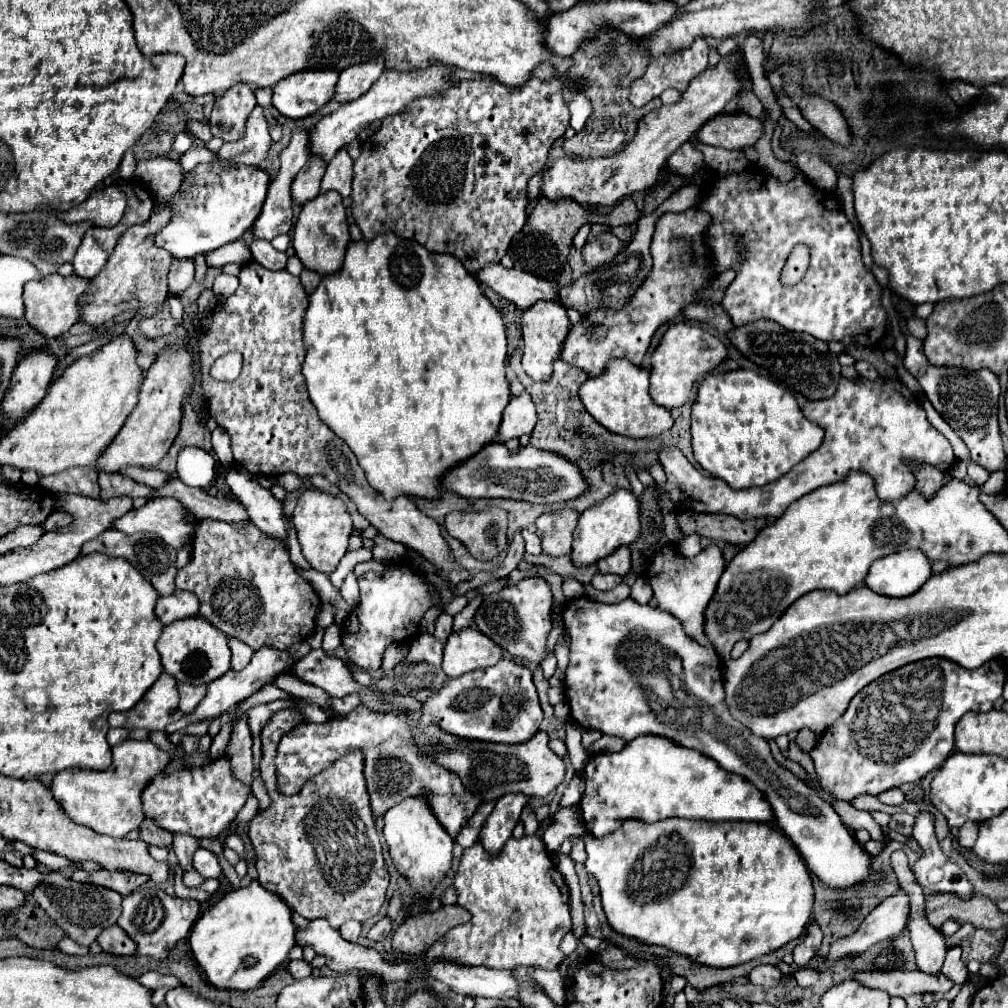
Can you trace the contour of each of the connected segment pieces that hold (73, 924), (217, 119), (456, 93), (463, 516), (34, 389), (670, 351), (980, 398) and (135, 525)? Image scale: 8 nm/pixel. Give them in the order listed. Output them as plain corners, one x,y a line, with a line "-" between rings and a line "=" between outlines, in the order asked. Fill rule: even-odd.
48,871
44,873
44,879
40,885
36,885
32,889
32,897
38,903
38,907
44,909
44,913
66,931
66,935
70,939
74,939
78,945
90,945
98,939
98,935
116,925
118,917
122,915
122,895
106,889
106,887
98,887
98,885
90,885
90,883
78,883
70,877
66,877
62,871
=
236,83
224,95
216,97
212,115
208,119
212,135
224,141
236,141
242,137
244,123
256,107
254,89
248,83
=
472,79
472,81
460,81
460,87
454,87
444,95
444,99
420,99
420,103
414,103
408,107
408,111
402,111
398,115
392,115
382,121
382,127
362,145
362,155
354,161
354,181
352,181
352,215
364,235
364,239
376,237
376,233
386,233
386,231
396,231
396,235
414,239
420,245
424,245
428,251
434,253
452,253
462,261
462,265
476,275
482,267
490,263
500,263
500,259
506,255
508,245
512,237
524,227
526,217
528,217
528,181
544,167
548,149
552,143
564,135
568,127
568,107
562,101
562,89
572,87
568,79
552,79
552,81
540,81
540,79
530,79
520,87
506,87
500,85
498,81
486,81
486,79
=
492,507
470,513
454,511
446,515
444,525
448,533
460,539
478,561
490,561
508,547
508,515
504,509
=
36,349
36,351
30,351
22,361
20,365
16,367
14,375
12,375
12,381
10,381
10,387
4,395
4,403
2,403
2,409
4,409
4,421
6,423
18,423
26,411
32,411
46,395
48,387
50,387
50,379
52,379
52,373
58,365
60,357
56,353
52,353
50,349
=
690,323
672,325
652,355
650,395
652,395
654,403
658,403
666,409
684,405
686,401
692,399
694,385
702,377
710,375
726,357
728,357
728,351
726,351
724,343
718,337
714,337
712,333
708,333
706,329
702,329
698,325
690,325
=
902,317
900,327
906,338
904,367
918,379
928,401
934,405
934,409
964,439
964,443
970,449
970,457
982,467
986,467
988,471
1000,471
1006,465
1006,453
1002,449
1002,439
1000,439
1000,429
998,429
998,395
1000,395
998,377
988,369
968,371
968,369
958,369
958,367
930,365
922,351
922,341
910,337
906,321
=
168,497
150,499
144,507
128,511
112,523
112,529
124,535
154,533
174,549
188,545
194,535
194,523
186,521
184,505

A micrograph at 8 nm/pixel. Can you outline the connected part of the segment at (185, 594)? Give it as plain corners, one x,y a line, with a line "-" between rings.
176,589
172,595
160,597
156,603
156,615
162,621
162,625
168,625
176,619
192,617
196,613
198,613
196,597
190,591
182,591
182,589

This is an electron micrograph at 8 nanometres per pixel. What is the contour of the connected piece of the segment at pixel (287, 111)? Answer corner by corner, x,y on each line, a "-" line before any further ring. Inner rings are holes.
336,69
296,71
274,87
272,105
284,117
308,117
334,97
338,75

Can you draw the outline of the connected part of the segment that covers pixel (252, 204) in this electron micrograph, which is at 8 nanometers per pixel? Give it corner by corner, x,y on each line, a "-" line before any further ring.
198,165
190,173
184,173
184,183
176,195
166,203
158,203
172,205
174,217
156,233
156,245
174,255
174,259
194,259
200,253
214,251
240,239
260,217
268,185
270,175
260,167

